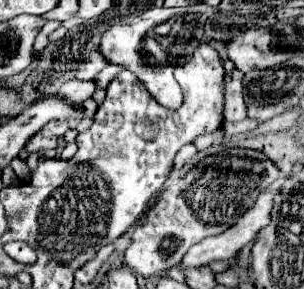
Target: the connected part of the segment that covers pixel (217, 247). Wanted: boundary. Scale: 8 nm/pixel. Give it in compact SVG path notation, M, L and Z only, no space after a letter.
M275 189L263 191L257 197L255 205L233 227L229 227L221 235L207 237L205 241L193 245L189 249L189 253L181 259L179 269L185 271L185 269L191 269L191 267L209 265L211 261L233 259L249 241L255 239L259 229L263 229L269 223L269 213L271 213L271 207L273 207L275 193L277 193Z

